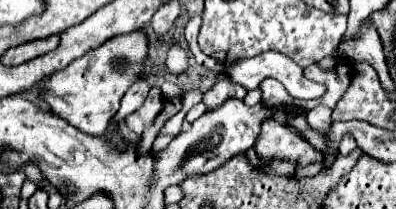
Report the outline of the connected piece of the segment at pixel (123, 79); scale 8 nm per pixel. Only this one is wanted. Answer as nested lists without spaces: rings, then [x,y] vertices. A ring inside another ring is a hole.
[[[144,31],[116,35],[108,39],[104,45],[90,49],[80,59],[74,59],[66,69],[54,73],[46,81],[42,97],[56,115],[66,119],[70,125],[78,127],[82,133],[104,135],[128,87],[144,77],[146,61],[148,61],[148,37]],[[118,65],[130,65],[130,69],[128,67],[120,69]]]

